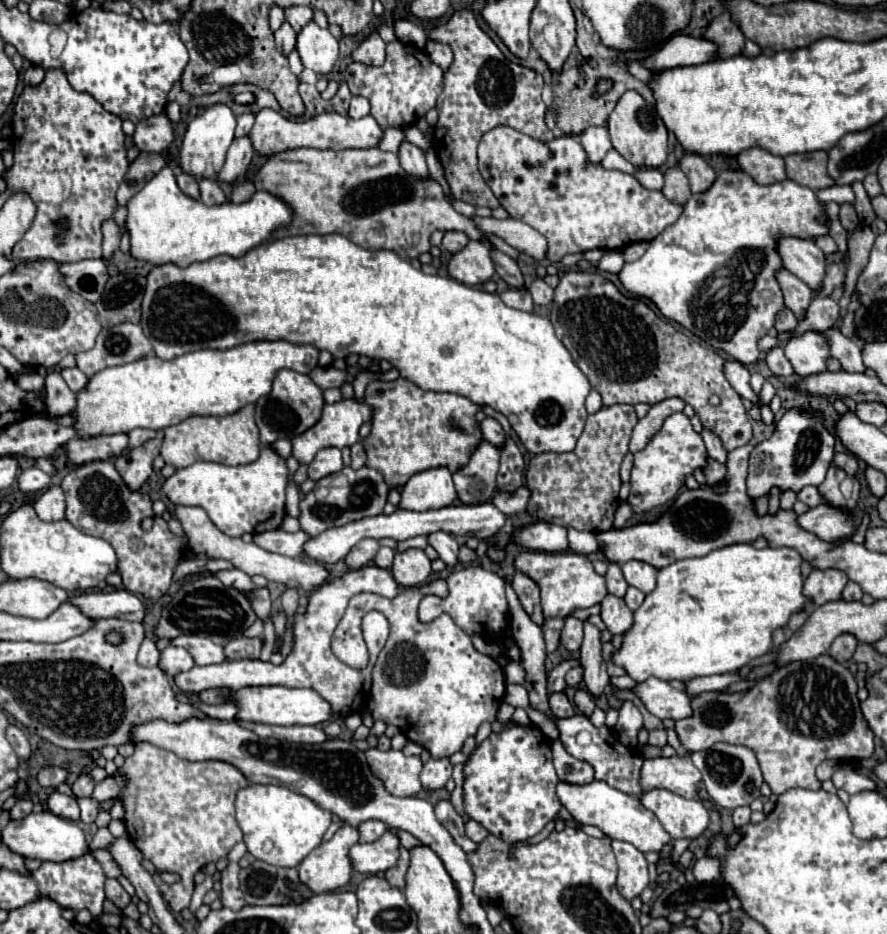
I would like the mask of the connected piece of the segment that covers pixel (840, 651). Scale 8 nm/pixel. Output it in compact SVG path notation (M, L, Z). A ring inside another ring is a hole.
M841 634L839 638L835 638L835 642L829 648L829 656L835 658L837 662L847 662L851 660L853 652L857 648L857 640L851 634Z

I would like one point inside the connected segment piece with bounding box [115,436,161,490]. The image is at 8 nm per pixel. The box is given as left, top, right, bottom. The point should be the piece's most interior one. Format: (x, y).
(135, 466)

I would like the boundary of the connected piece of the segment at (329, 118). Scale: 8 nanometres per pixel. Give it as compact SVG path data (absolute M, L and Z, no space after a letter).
M263 108L257 112L255 126L249 134L255 150L259 154L275 154L289 148L317 148L317 150L345 150L345 148L373 148L381 138L381 126L377 126L373 116L363 116L353 120L349 116L341 116L335 112L323 112L309 120L297 120L291 116L283 116L271 108Z

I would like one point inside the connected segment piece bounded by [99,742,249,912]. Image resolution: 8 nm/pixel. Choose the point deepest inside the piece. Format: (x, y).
(180, 814)

